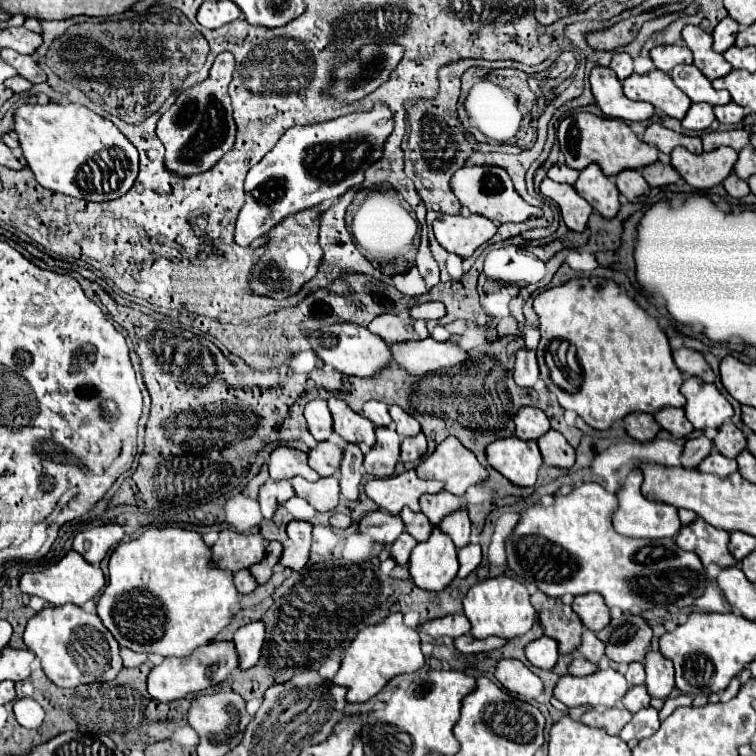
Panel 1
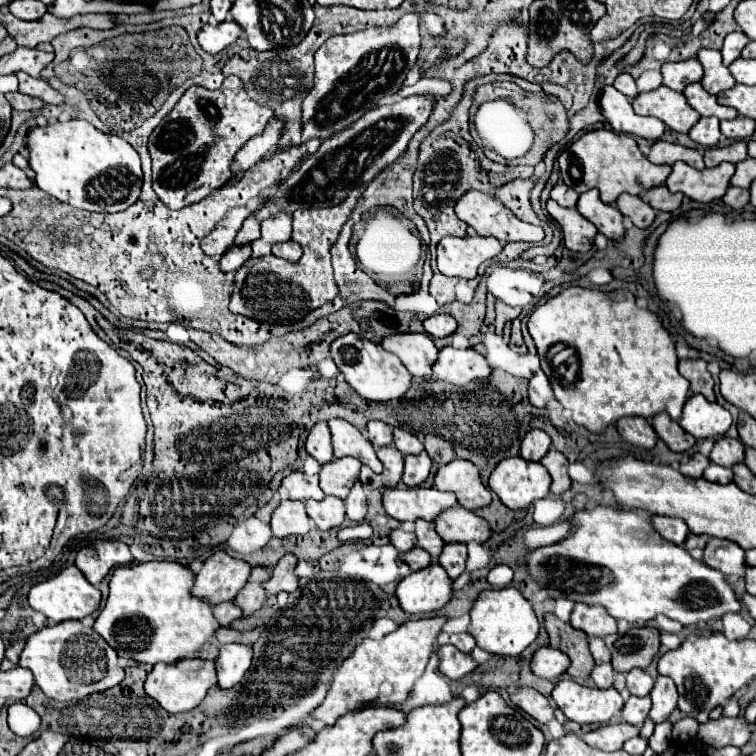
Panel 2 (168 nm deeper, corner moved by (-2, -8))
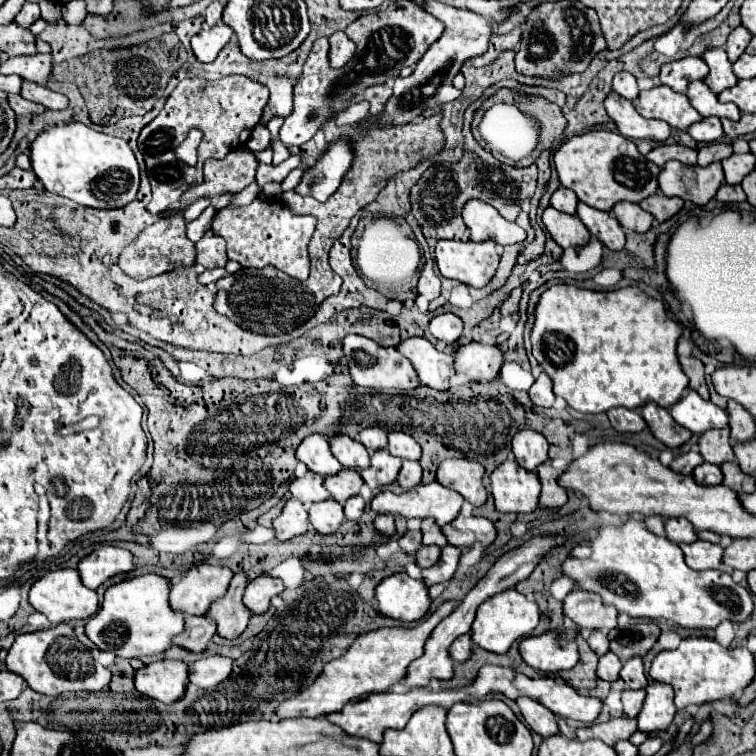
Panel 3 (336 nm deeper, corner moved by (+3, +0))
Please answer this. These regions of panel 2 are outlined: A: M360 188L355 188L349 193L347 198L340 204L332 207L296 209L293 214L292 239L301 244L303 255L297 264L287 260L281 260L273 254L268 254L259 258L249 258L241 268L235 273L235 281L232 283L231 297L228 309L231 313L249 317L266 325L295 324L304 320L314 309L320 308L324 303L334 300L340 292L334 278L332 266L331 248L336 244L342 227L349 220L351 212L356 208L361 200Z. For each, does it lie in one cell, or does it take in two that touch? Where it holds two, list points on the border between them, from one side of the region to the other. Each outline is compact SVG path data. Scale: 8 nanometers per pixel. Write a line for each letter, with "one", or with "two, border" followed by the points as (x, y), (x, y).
A: one

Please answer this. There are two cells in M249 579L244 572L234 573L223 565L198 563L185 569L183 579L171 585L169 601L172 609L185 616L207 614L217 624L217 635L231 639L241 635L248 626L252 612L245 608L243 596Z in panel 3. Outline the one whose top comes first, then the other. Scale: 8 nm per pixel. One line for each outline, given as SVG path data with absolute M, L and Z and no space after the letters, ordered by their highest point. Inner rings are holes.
M198 563L185 569L183 579L171 585L172 609L185 616L205 615L227 593L235 573L223 565Z
M235 573L227 593L210 606L207 615L217 624L217 635L233 640L246 630L252 616L252 612L243 604L248 582L246 573Z

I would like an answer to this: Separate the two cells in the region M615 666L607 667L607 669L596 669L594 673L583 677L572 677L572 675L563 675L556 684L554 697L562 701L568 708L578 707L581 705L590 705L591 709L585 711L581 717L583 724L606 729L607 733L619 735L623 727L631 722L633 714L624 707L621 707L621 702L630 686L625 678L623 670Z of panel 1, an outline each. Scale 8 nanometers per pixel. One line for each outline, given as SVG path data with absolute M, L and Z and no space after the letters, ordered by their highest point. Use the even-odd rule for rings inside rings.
M615 666L596 669L594 673L583 677L563 675L556 684L554 697L568 708L590 705L591 708L611 708L621 705L623 696L630 686L623 670Z
M618 705L611 708L593 707L585 711L580 720L585 725L606 729L607 733L619 735L619 732L631 722L632 718L631 712Z

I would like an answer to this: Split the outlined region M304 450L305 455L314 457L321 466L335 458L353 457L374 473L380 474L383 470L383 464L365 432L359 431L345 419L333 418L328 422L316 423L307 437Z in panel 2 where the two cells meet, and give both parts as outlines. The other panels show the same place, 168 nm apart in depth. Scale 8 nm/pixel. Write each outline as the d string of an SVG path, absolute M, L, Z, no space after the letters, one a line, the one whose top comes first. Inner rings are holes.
M333 418L328 421L328 427L335 458L353 457L374 473L382 472L383 464L377 458L376 450L365 436L365 432L359 431L351 423L341 418Z
M328 422L316 423L307 437L304 450L305 455L314 457L321 466L335 460Z

